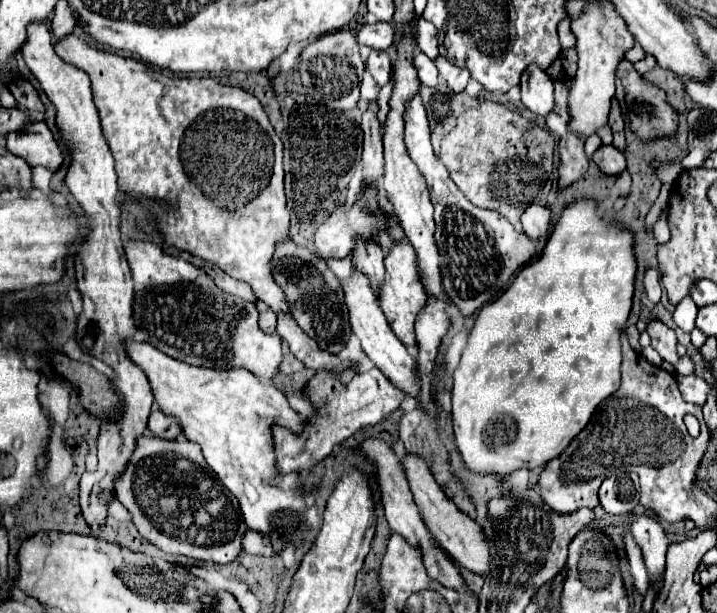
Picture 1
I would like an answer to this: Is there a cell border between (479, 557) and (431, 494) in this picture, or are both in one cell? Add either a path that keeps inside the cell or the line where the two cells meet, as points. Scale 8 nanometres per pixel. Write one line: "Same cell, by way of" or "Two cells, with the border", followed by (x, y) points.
Same cell, by way of (456, 527)

